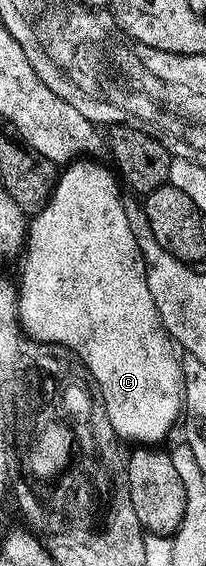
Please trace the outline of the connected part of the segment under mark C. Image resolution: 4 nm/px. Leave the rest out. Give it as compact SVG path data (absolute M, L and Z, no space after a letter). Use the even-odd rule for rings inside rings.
M77 160L66 165L60 171L57 187L49 197L49 203L38 214L32 215L27 226L27 241L23 247L25 263L21 266L21 280L19 279L20 295L18 298L21 325L26 334L30 334L35 340L49 342L52 346L65 346L73 354L77 354L78 360L86 363L97 390L101 393L101 402L106 408L106 414L110 418L111 427L118 439L125 437L137 442L135 444L161 444L169 434L169 428L178 423L182 415L182 403L185 400L184 382L181 375L181 359L175 349L175 343L165 330L163 320L159 320L159 308L155 308L155 300L151 300L151 291L147 289L147 272L143 264L143 256L139 252L139 244L135 240L135 232L131 232L129 223L129 210L121 203L122 183L118 175L108 165L100 166L97 160Z

